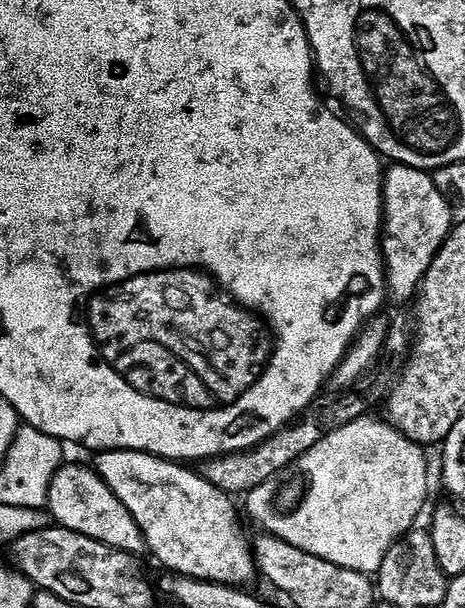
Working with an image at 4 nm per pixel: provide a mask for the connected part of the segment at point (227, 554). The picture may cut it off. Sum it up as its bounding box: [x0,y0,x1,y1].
[92,450,255,587]

